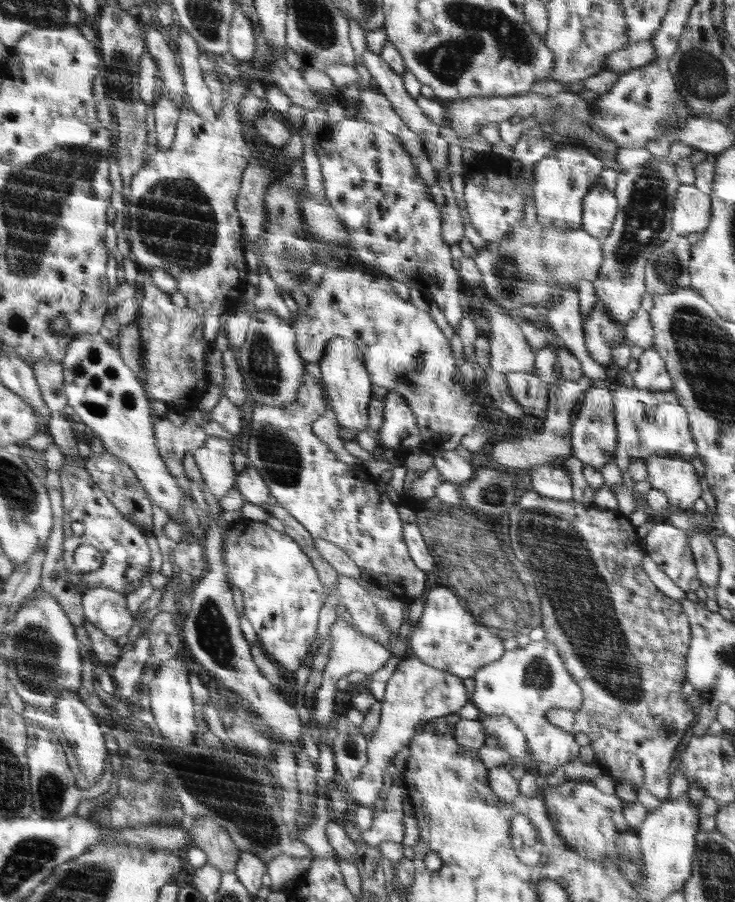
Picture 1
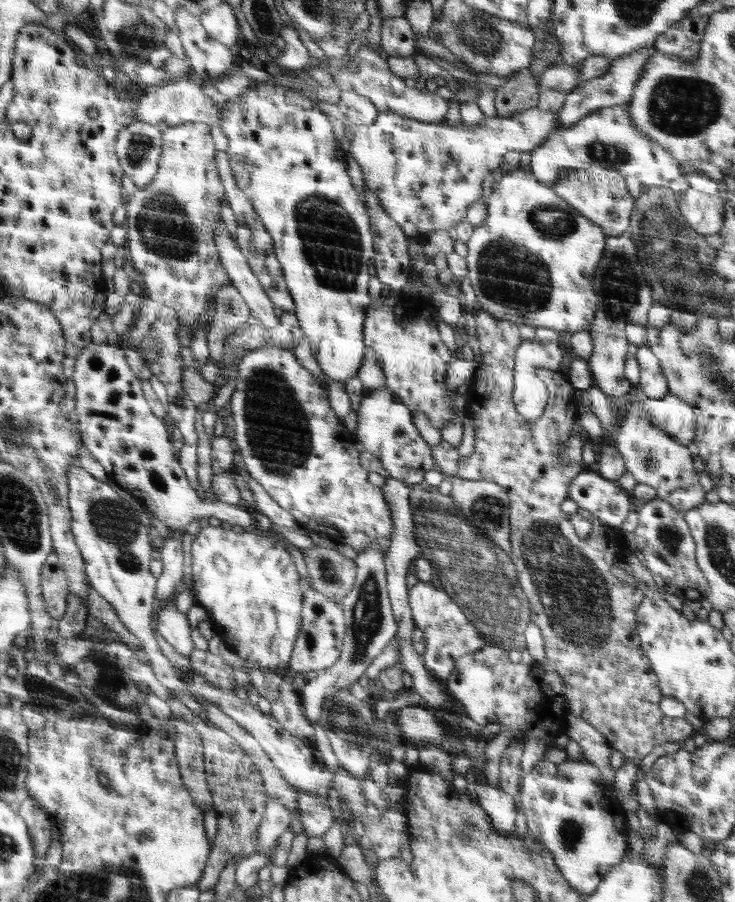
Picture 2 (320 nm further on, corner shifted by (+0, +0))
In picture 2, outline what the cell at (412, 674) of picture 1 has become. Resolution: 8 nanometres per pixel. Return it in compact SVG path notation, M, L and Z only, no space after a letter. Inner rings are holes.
M298 793L297 810L295 824L309 837L321 837L335 821L328 801L311 794Z

